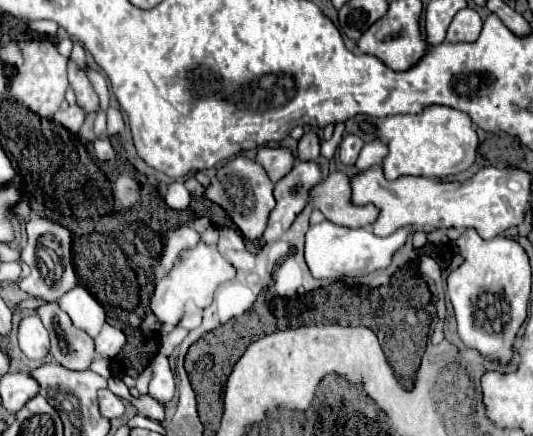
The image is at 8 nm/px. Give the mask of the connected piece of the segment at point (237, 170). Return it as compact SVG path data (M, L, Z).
M238 155L230 159L226 165L222 165L216 171L210 185L204 187L204 195L210 201L218 203L230 215L230 219L236 223L236 227L242 231L246 239L258 239L264 233L268 215L276 207L276 199L272 191L274 191L274 183L270 181L268 173L262 169L262 165L244 155Z

